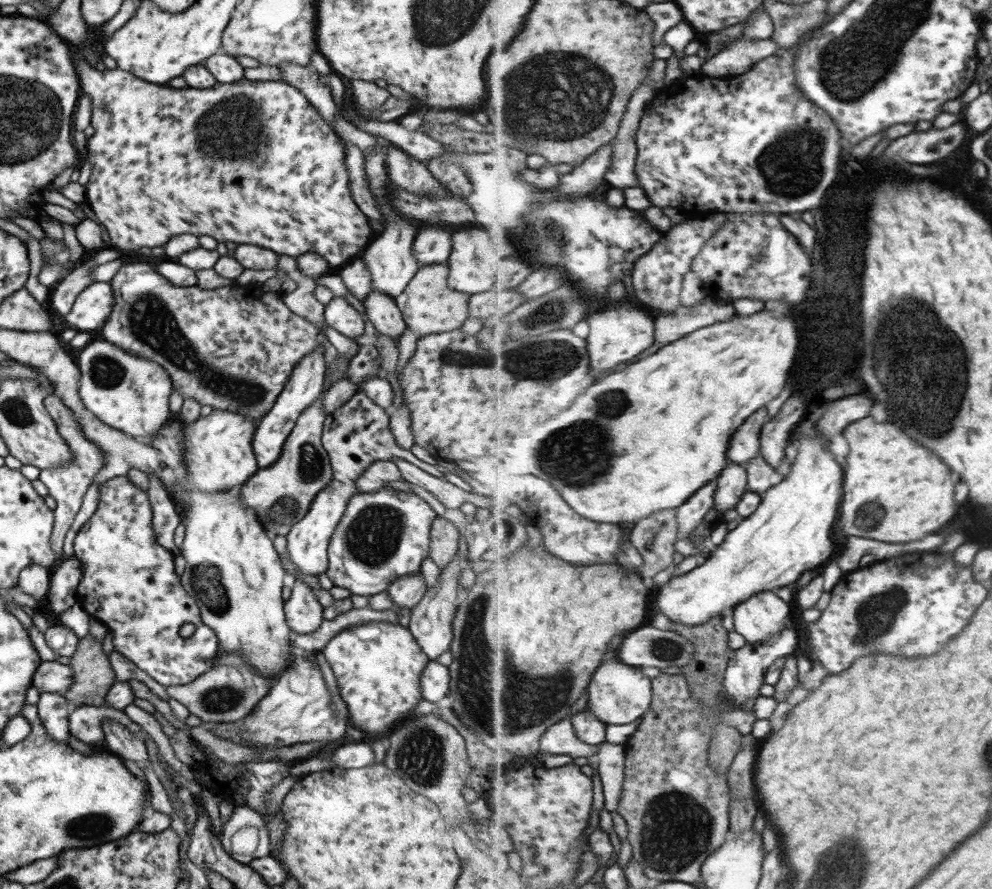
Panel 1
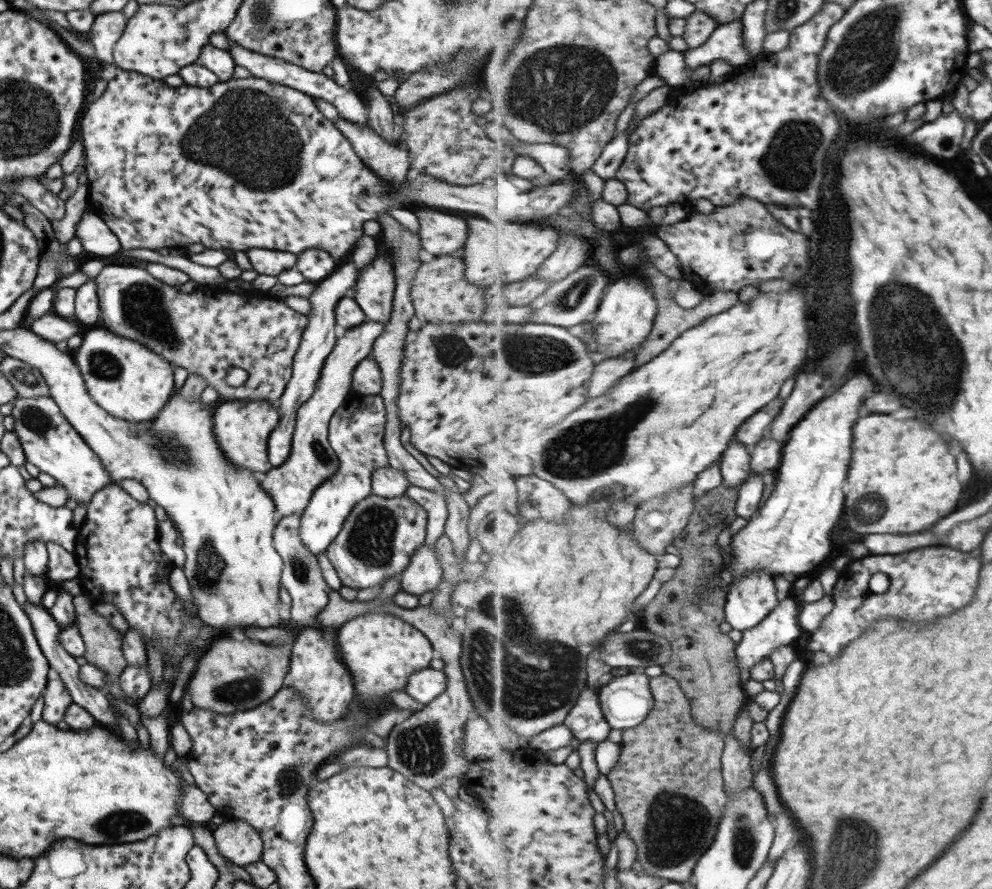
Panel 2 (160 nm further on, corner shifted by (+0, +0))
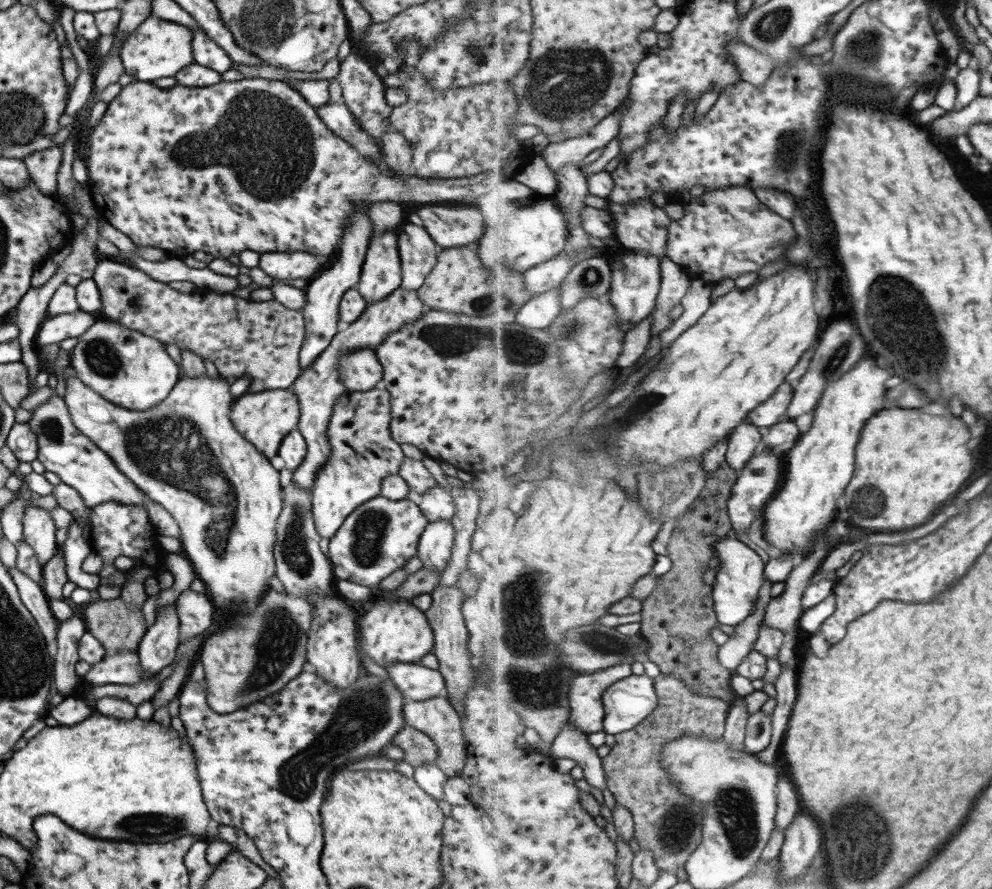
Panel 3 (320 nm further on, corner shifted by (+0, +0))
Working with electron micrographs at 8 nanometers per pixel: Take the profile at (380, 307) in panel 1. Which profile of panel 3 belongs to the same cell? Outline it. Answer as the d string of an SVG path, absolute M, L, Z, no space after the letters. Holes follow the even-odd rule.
M395 227L368 240L355 288L367 304L380 301L400 286L400 260Z

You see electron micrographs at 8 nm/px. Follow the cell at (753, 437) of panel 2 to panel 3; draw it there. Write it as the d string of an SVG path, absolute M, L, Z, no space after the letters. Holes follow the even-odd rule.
M785 382L785 386L781 386L781 390L777 390L777 398L769 398L769 402L765 402L765 406L757 406L757 410L753 410L753 414L749 416L755 426L768 426L779 424L788 414L790 404L793 400L793 386L789 382Z

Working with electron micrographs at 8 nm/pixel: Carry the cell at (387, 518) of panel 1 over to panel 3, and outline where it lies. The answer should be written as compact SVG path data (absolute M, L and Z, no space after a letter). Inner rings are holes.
M377 496L367 500L363 505L357 506L341 523L341 526L329 538L328 560L332 566L335 580L348 580L349 582L374 588L386 576L403 568L404 564L416 554L417 544L427 520L420 512L415 499L408 497L397 501Z

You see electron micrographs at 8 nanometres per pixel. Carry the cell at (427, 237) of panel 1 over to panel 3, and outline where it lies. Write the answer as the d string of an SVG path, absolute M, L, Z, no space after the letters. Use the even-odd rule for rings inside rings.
M427 204L414 212L422 220L422 227L441 249L473 246L484 232L485 218L475 204L444 206Z

